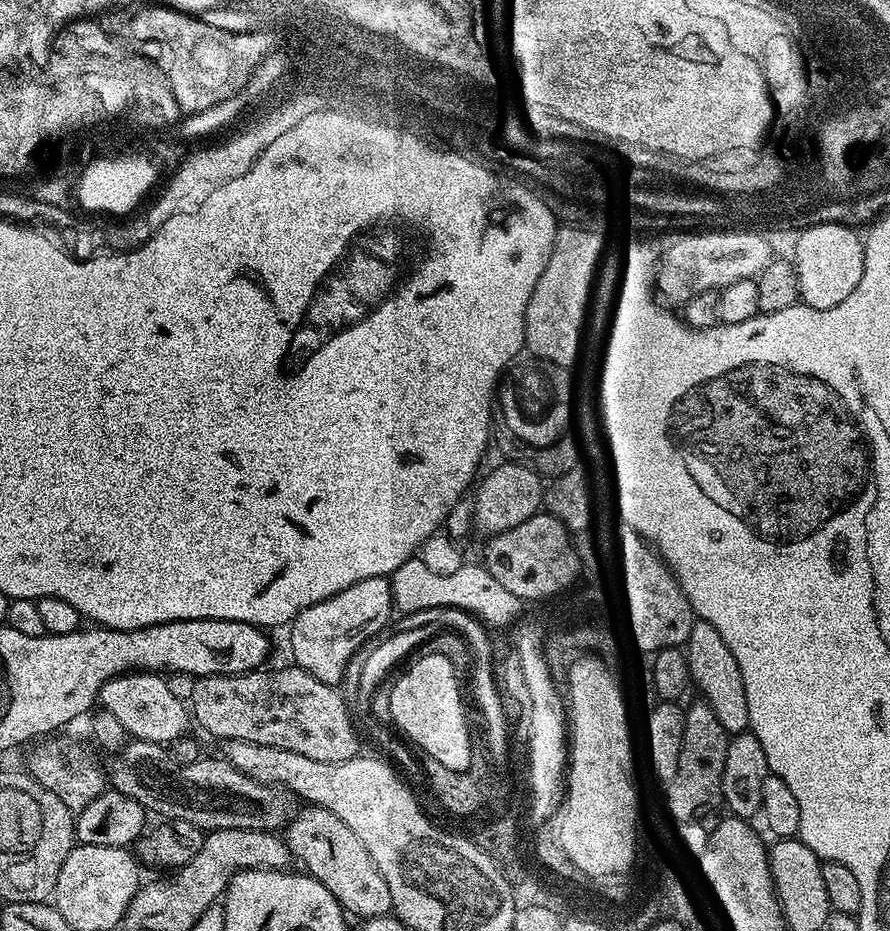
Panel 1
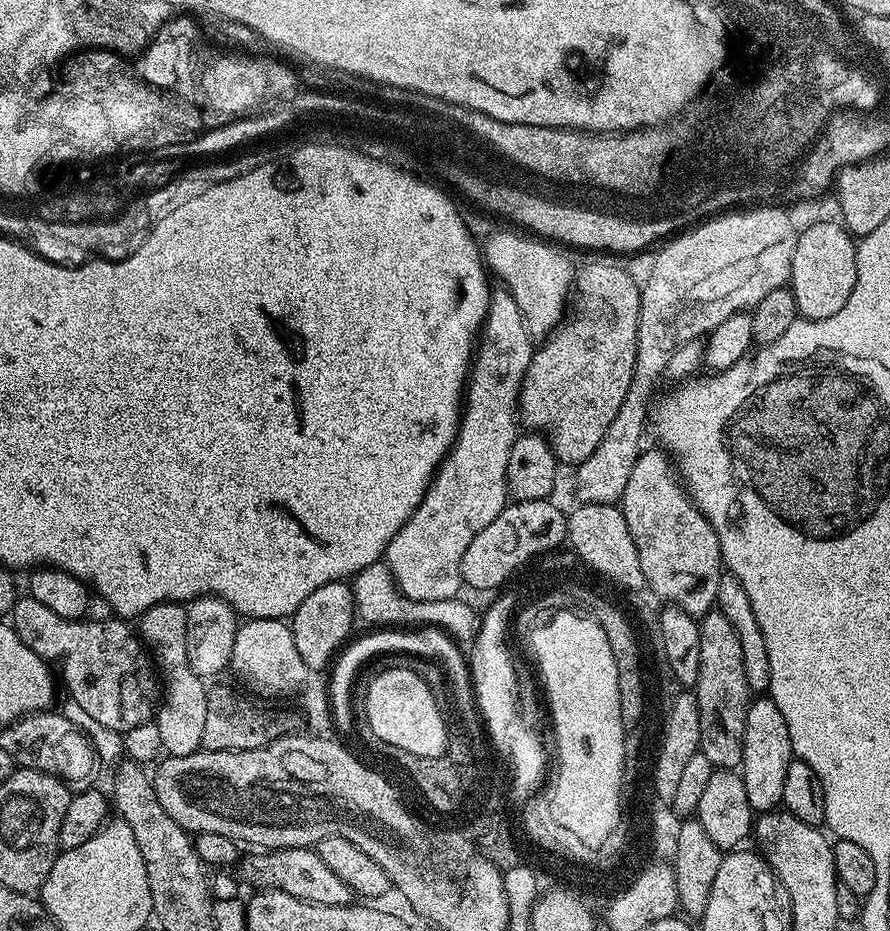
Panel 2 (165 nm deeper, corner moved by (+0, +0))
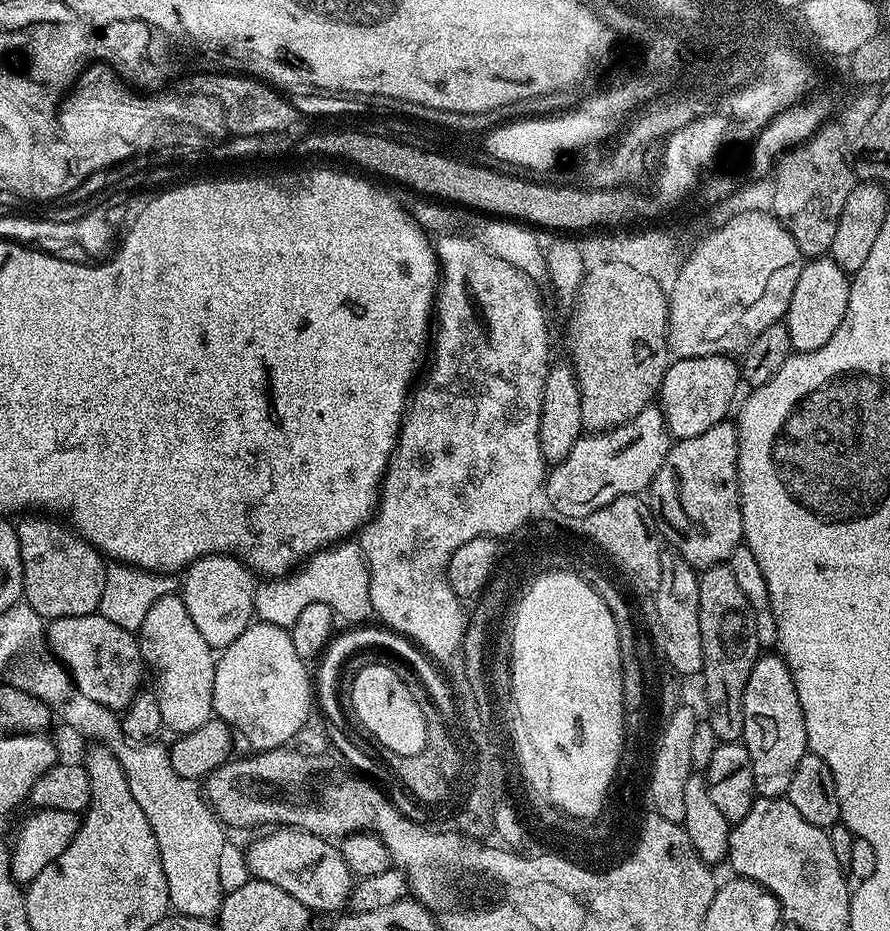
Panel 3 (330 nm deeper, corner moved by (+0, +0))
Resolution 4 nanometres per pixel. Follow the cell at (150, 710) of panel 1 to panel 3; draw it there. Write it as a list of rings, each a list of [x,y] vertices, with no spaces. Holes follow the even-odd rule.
[[[99,612],[79,615],[78,618],[60,618],[51,621],[45,636],[48,647],[72,676],[72,681],[99,705],[115,712],[128,709],[141,689],[146,663],[142,657],[139,639],[135,633],[115,625]]]

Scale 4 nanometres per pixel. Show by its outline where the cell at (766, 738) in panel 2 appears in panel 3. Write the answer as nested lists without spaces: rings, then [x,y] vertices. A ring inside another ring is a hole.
[[[772,654],[761,655],[756,661],[754,670],[750,670],[750,682],[746,682],[742,743],[746,746],[746,750],[750,750],[750,763],[754,766],[754,786],[757,797],[783,797],[790,786],[790,778],[794,778],[794,770],[798,770],[798,762],[802,762],[804,753],[808,751],[808,739],[806,738],[806,722],[802,714],[802,702],[798,700],[794,678],[783,656],[768,655]]]

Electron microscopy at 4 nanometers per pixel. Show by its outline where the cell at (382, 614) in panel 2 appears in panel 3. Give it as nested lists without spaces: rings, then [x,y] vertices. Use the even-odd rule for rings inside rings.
[[[341,542],[330,548],[323,548],[308,557],[291,574],[280,578],[272,578],[256,585],[256,596],[252,599],[254,616],[257,621],[272,623],[274,626],[290,630],[302,610],[306,606],[314,606],[314,602],[322,602],[330,606],[337,617],[349,620],[348,624],[360,626],[367,616],[373,615],[370,594],[368,593],[368,567],[359,543]]]

